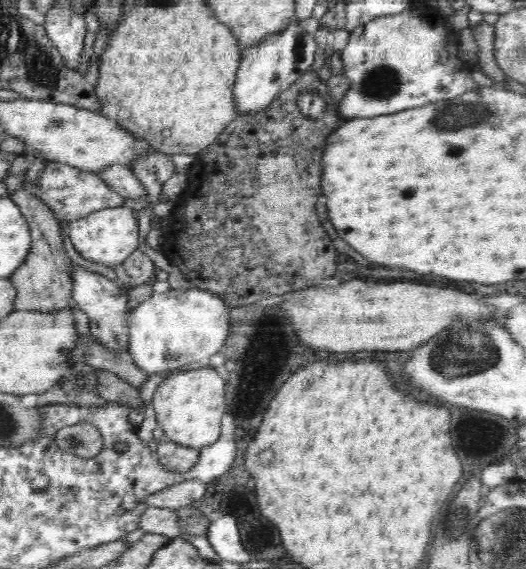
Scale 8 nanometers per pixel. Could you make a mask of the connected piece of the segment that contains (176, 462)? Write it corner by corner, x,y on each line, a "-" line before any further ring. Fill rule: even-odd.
161,441
156,451
163,469
172,473
186,473
200,459
200,451
194,447
183,447
177,443

